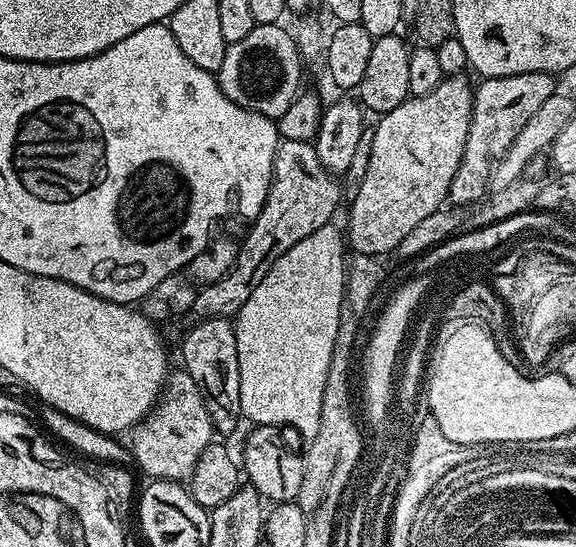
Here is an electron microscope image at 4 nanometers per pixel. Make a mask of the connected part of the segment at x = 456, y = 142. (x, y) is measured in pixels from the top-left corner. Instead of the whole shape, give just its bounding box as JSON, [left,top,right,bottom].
[346,75,474,255]

